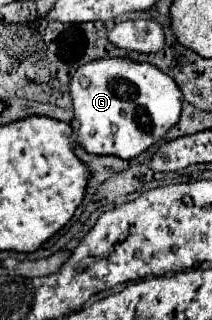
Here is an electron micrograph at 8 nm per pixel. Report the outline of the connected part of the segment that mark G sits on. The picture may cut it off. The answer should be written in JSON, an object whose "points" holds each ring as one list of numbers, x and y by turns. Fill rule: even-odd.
{"points":[[103,58,81,66,71,80,71,96,75,118,81,122,77,138,79,144,91,154,119,156,123,160,133,160,147,148,163,140,167,132,179,122,183,106,183,94,171,76,167,76,153,64,137,64,127,58]]}

